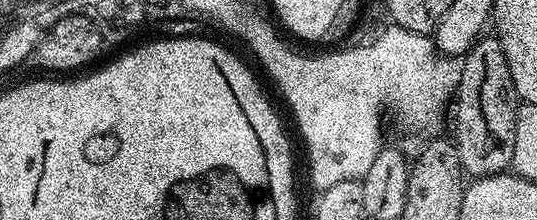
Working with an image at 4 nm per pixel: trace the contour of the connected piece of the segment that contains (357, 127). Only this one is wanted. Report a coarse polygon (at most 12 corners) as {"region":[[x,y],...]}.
{"region":[[390,26],[275,68],[315,190],[357,180],[383,107],[431,128],[458,59]]}

